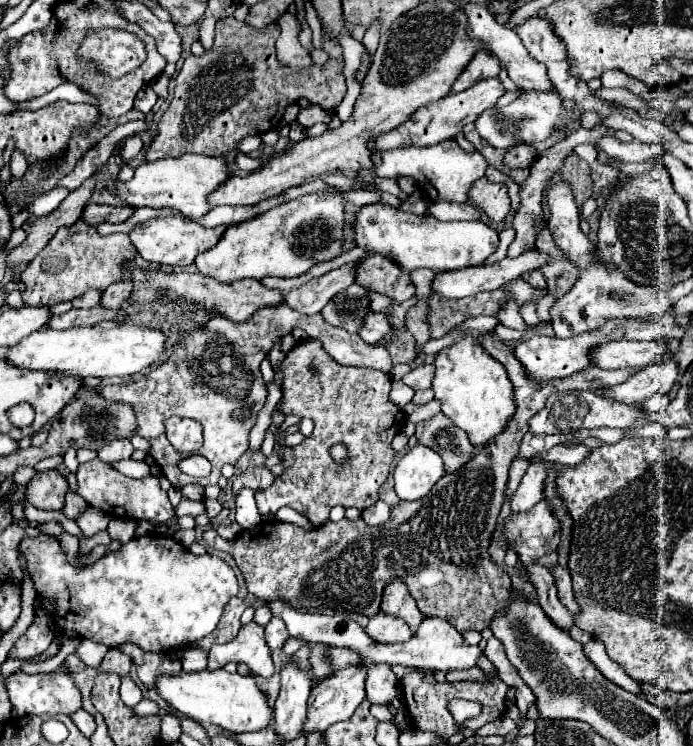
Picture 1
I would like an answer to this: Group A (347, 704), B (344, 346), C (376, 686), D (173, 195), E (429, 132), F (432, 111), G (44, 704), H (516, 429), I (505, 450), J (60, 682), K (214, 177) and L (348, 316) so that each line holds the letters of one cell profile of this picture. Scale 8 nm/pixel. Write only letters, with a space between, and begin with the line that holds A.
A
B
C
D K
E F
G J
H I
L

